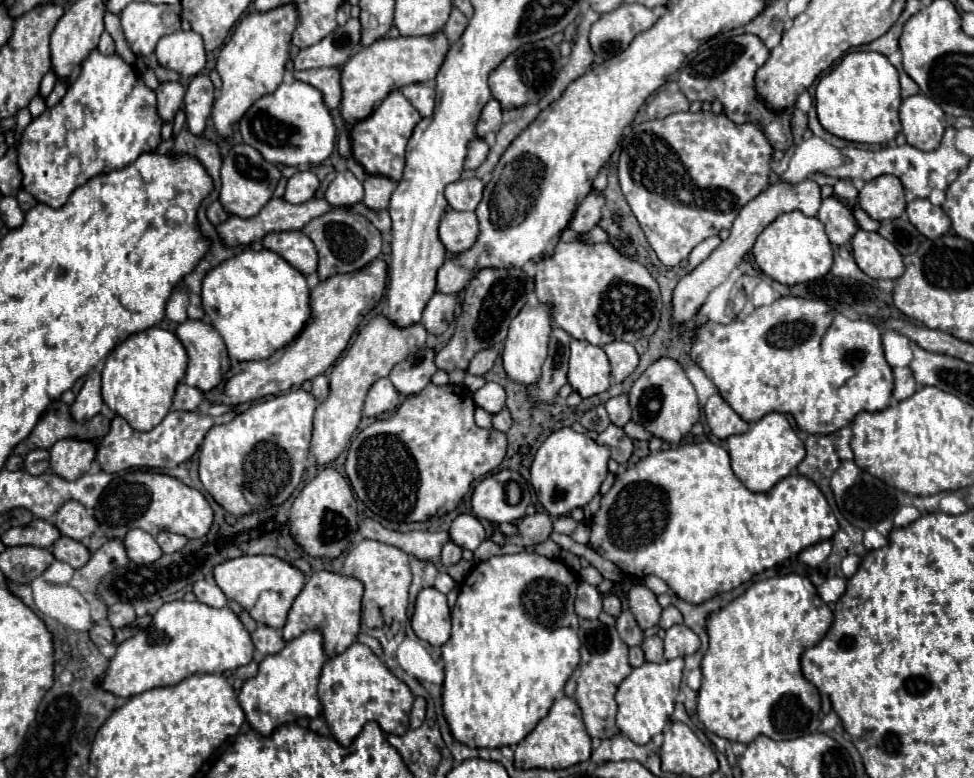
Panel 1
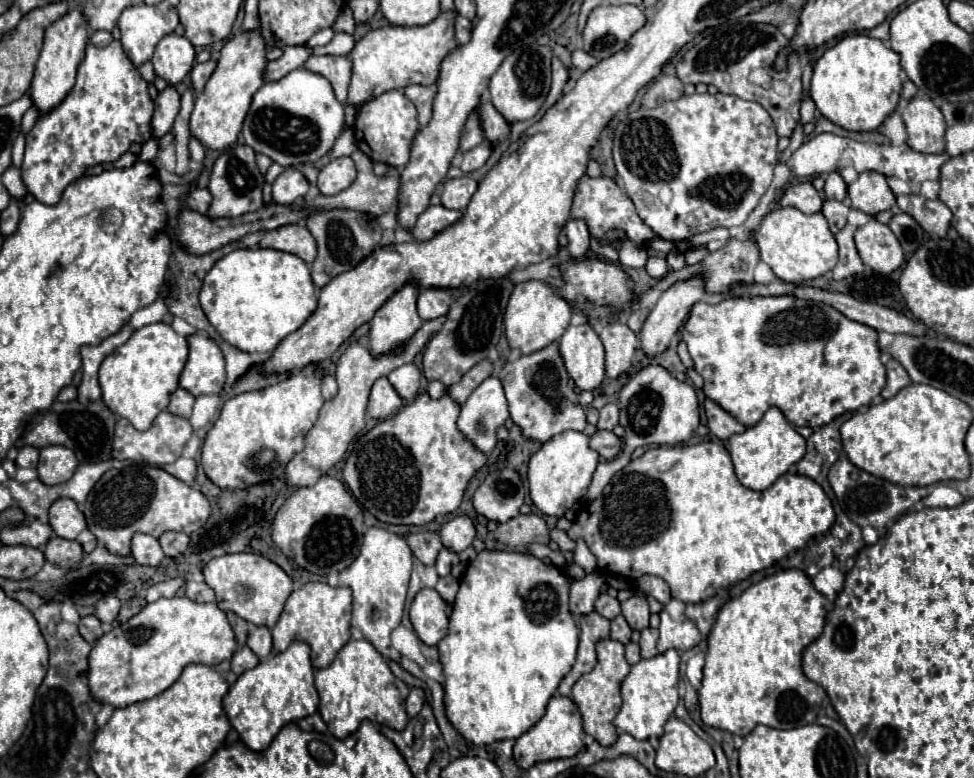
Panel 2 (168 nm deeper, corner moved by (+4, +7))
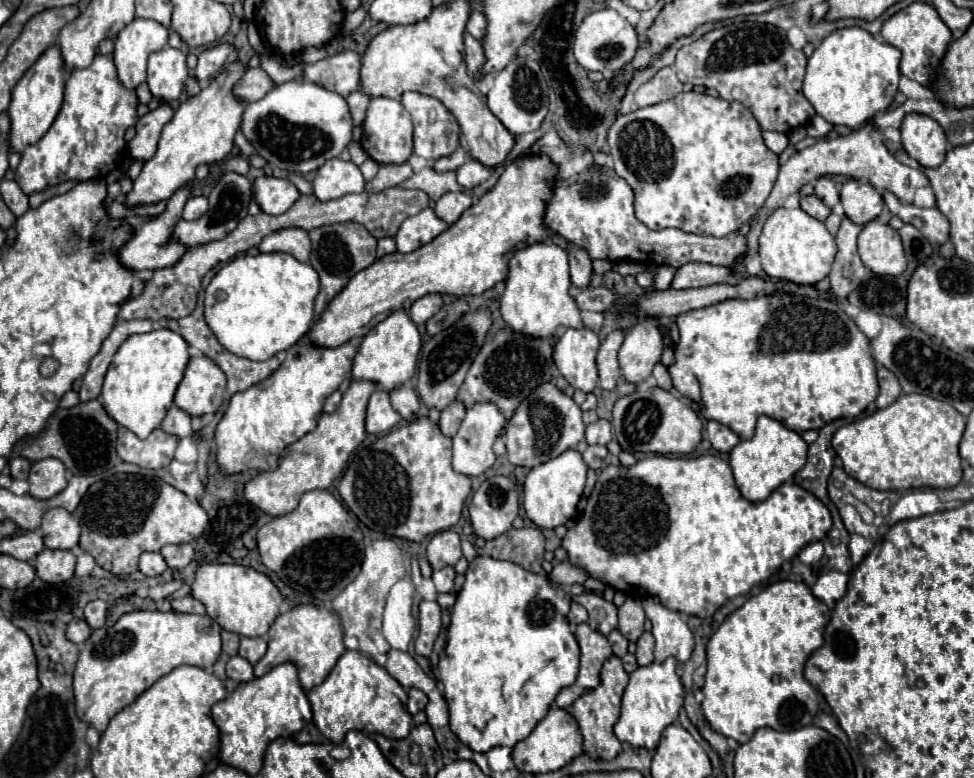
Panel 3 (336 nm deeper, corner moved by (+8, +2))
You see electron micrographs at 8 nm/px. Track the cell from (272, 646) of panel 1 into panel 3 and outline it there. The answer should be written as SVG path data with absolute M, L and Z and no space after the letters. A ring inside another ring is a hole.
M242 637L240 639L240 655L248 659L252 665L266 653L266 639L264 637Z

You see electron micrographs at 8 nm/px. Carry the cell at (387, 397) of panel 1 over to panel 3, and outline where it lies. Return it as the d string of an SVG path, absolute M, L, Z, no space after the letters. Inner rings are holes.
M376 389L368 401L366 413L366 431L368 433L386 433L400 423L398 411L392 407L388 391Z

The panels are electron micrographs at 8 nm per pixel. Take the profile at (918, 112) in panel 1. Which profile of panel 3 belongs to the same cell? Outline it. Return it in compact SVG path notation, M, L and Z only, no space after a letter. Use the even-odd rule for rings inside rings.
M908 113L902 121L902 147L922 167L938 167L948 151L942 127L928 115Z

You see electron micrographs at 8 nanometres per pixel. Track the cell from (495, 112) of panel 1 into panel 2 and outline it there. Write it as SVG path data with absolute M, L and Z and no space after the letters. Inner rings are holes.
M472 112L462 128L462 134L460 134L460 148L458 152L466 152L466 150L472 150L474 146L482 144L484 140L484 132L482 132L482 126L480 126L480 120L478 120L478 114Z

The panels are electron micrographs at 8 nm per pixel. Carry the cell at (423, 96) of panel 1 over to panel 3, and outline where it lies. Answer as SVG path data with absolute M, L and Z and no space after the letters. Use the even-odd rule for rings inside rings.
M404 93L402 95L402 105L406 107L406 111L412 115L412 123L414 123L414 153L424 157L424 159L438 159L444 155L454 153L454 149L460 143L460 127L454 121L452 113L444 107L442 101L438 101L436 97L428 97L422 93Z

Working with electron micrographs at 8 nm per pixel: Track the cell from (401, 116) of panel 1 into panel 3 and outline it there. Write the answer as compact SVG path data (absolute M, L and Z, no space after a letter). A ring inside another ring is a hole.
M374 97L368 105L366 119L364 119L364 135L362 145L368 157L372 157L378 163L406 163L412 155L412 119L410 113L404 109L404 105L398 99L390 97Z

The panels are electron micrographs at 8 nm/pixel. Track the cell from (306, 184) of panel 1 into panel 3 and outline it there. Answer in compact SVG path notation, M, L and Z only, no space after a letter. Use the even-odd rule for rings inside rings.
M258 177L254 181L254 199L258 201L264 213L280 215L288 211L298 197L298 189L288 179Z

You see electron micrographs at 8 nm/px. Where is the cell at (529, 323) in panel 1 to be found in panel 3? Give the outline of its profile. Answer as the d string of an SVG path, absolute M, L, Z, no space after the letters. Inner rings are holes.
M536 243L518 251L510 259L510 273L506 277L506 291L500 301L500 313L512 331L528 337L554 337L566 327L580 329L580 309L568 295L570 273L568 255L554 243Z

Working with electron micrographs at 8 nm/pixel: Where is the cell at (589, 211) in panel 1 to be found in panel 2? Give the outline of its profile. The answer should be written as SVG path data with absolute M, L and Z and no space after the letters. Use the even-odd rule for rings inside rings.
M570 220L564 228L566 232L566 238L568 238L568 252L572 258L580 260L588 254L588 248L590 248L590 232L584 224L584 220Z

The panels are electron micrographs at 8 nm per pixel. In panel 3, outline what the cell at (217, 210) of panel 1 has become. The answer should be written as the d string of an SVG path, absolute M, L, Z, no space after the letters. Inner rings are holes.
M198 195L198 197L190 197L190 199L186 201L186 207L184 207L182 217L184 217L184 219L198 219L198 217L202 217L206 211L208 211L208 199L202 197L202 195Z

